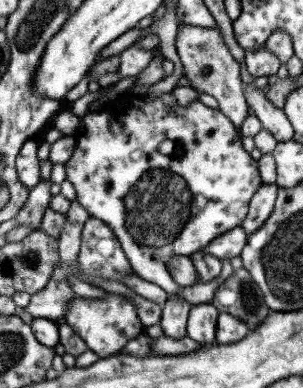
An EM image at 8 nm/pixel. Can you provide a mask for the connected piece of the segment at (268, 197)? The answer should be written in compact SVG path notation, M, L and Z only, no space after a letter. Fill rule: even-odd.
M260 184L260 187L254 191L248 203L248 211L241 221L240 227L246 235L256 231L264 220L270 215L277 197L277 185Z

